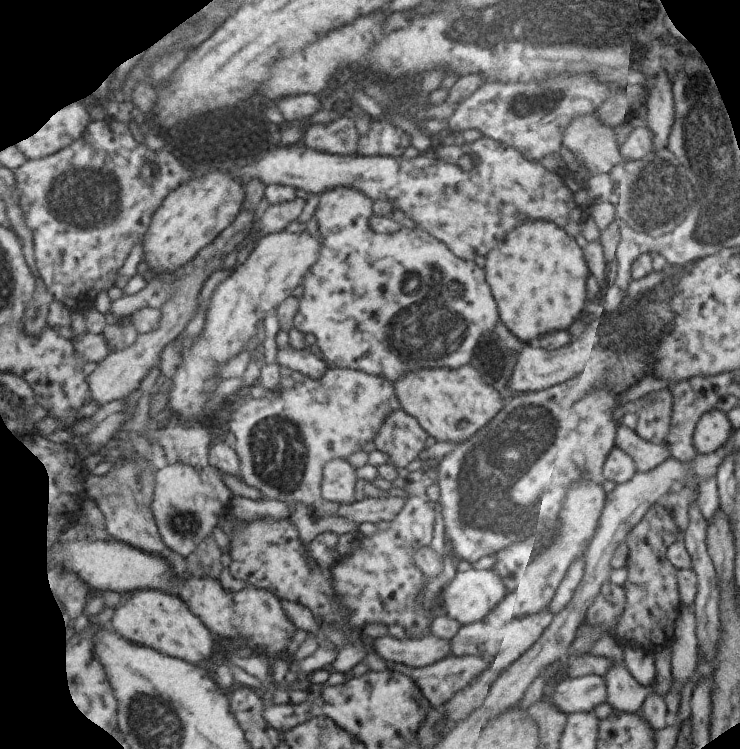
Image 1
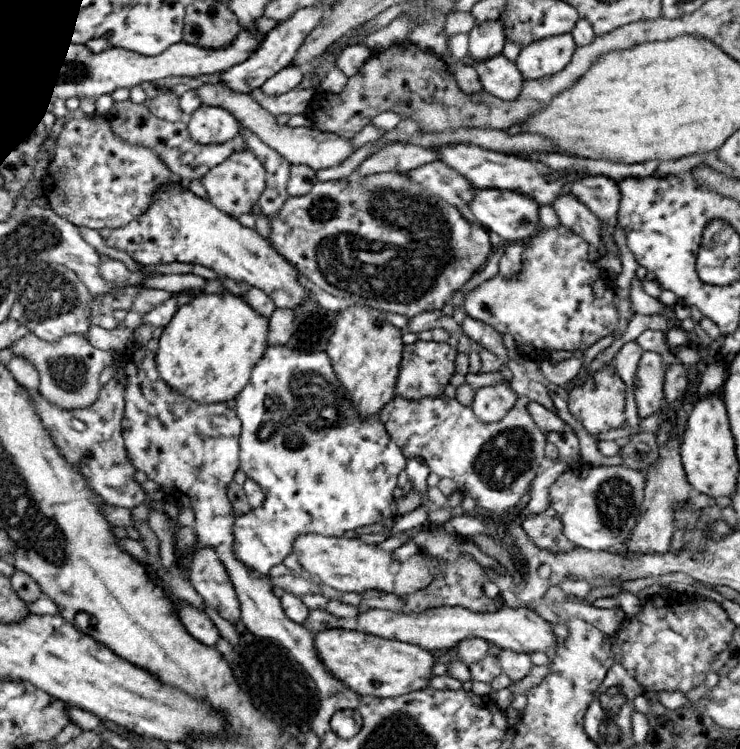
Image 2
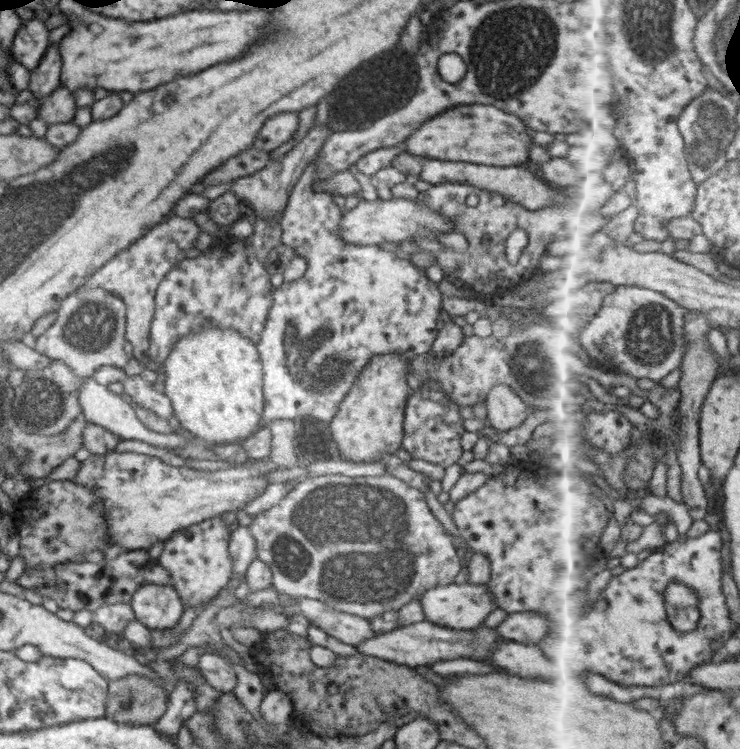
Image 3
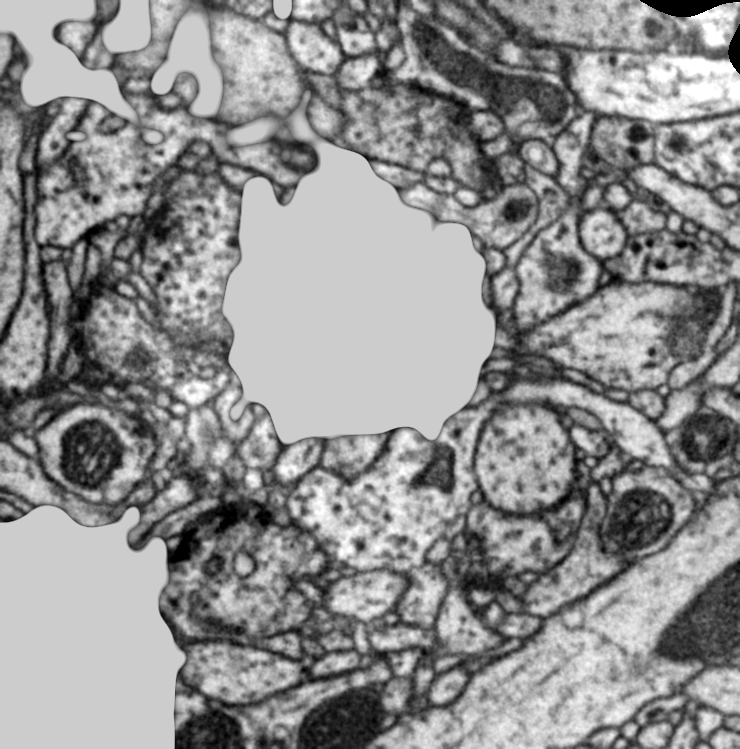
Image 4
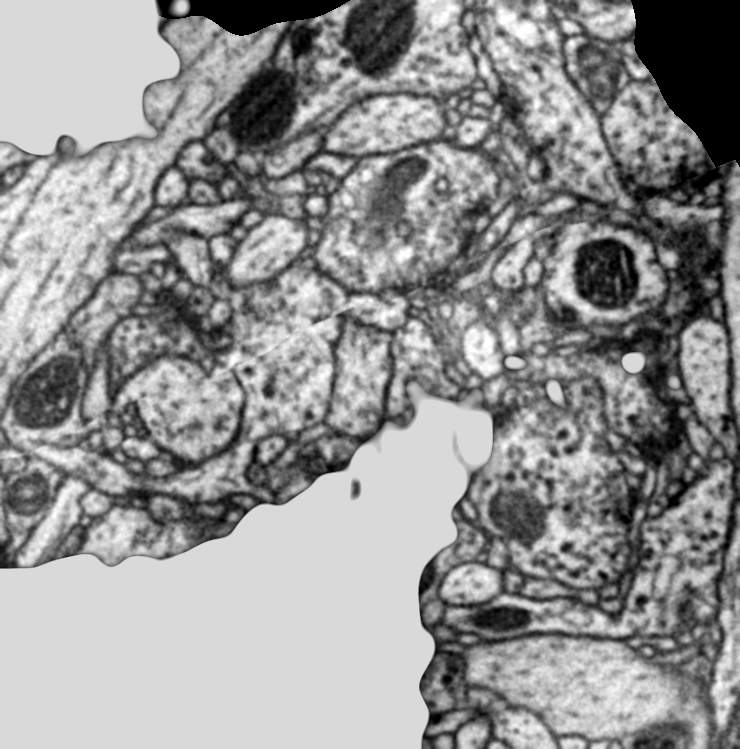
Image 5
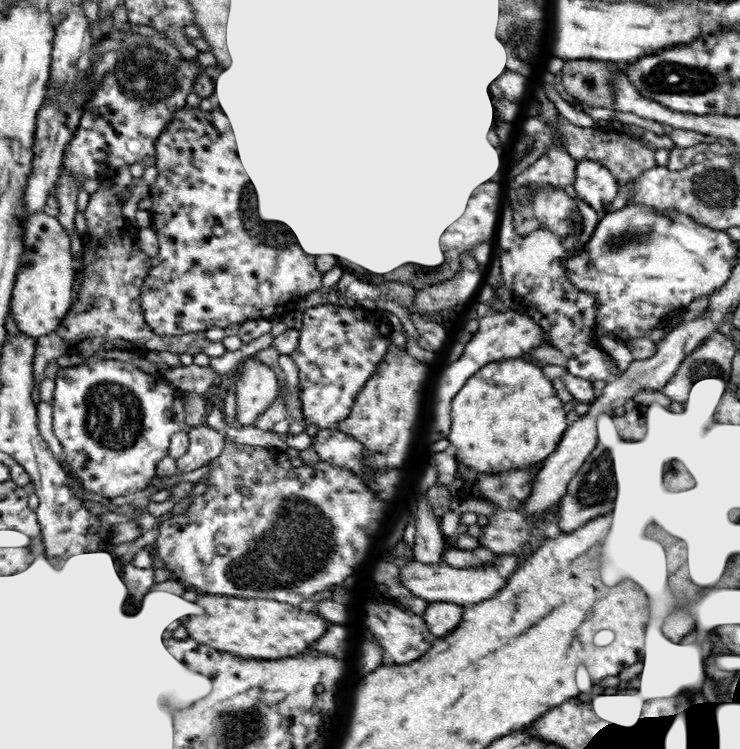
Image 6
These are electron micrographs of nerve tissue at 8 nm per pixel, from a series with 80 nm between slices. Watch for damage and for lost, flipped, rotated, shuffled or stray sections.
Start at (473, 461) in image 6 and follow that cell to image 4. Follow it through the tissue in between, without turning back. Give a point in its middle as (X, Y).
(525, 463)

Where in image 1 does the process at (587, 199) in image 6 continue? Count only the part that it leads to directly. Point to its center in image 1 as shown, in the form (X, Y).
(712, 430)

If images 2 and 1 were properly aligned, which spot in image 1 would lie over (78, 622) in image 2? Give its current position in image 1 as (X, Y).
(382, 8)

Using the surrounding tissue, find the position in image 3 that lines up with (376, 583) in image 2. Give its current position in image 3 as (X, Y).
(440, 211)

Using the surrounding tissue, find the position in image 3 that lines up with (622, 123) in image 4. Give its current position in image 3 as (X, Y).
(143, 716)

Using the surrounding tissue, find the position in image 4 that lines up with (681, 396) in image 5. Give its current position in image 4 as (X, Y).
(59, 315)

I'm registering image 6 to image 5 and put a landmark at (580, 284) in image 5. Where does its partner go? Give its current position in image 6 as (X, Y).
(139, 412)

